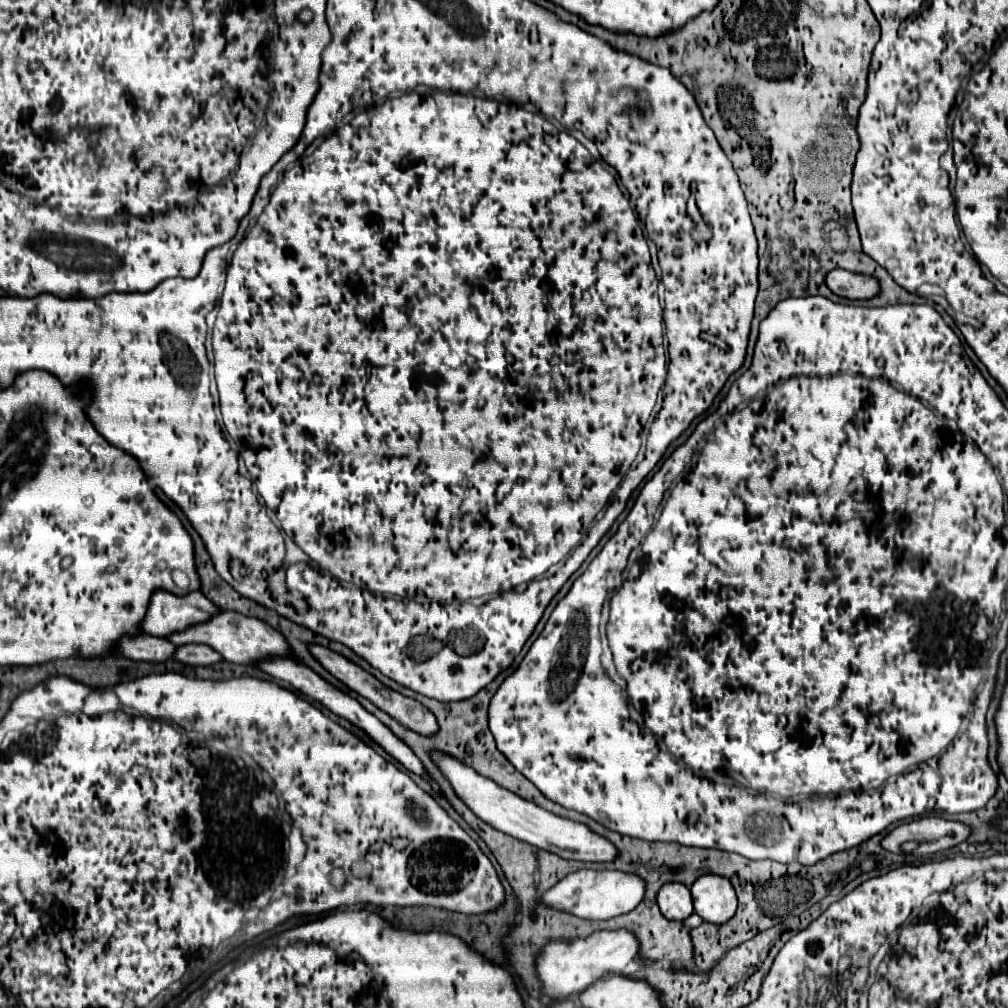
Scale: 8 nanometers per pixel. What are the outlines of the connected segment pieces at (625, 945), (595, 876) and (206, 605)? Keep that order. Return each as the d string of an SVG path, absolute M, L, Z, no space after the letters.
M625 929L617 931L597 931L587 939L575 941L553 941L537 957L537 973L543 981L543 991L549 997L567 997L571 993L583 991L589 985L603 979L603 975L621 973L629 961L637 955L637 937Z
M581 869L577 873L567 875L555 887L551 887L545 895L541 895L541 901L553 909L567 911L581 919L605 921L633 911L643 901L643 895L645 895L645 881L639 875L609 869L605 871Z
M155 591L143 619L143 631L155 637L169 637L185 627L205 623L219 609L201 593L189 593L185 597L173 597L167 591Z

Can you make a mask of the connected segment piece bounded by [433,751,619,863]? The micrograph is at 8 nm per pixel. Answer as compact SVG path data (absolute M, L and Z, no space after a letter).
M433 751L433 761L441 767L445 777L453 785L455 793L467 803L467 807L477 817L481 817L485 823L493 825L495 829L499 829L519 841L525 841L533 847L551 851L563 859L575 859L575 861L583 861L583 863L609 863L619 857L619 849L609 839L591 831L587 825L553 815L545 809L541 809L539 805L535 805L527 799L521 799L517 793L511 793L511 791L499 787L497 783L493 783L491 779L481 777L471 767L457 763L457 759L449 759L449 755L445 755L445 753Z

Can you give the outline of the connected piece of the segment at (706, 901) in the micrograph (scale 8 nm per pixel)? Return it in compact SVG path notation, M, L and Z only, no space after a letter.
M721 875L699 877L691 887L691 895L695 913L707 923L727 923L737 911L735 889Z

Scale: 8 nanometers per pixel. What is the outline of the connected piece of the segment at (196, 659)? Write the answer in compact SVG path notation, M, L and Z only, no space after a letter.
M183 645L183 647L177 647L177 655L175 655L177 661L183 661L187 665L203 665L203 667L209 667L213 663L219 663L223 661L223 657L213 651L211 647L207 645Z

